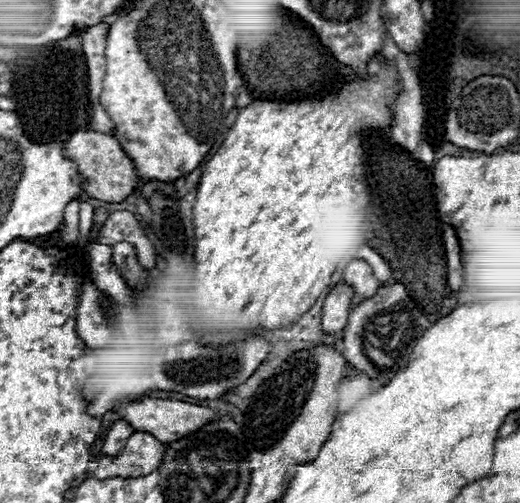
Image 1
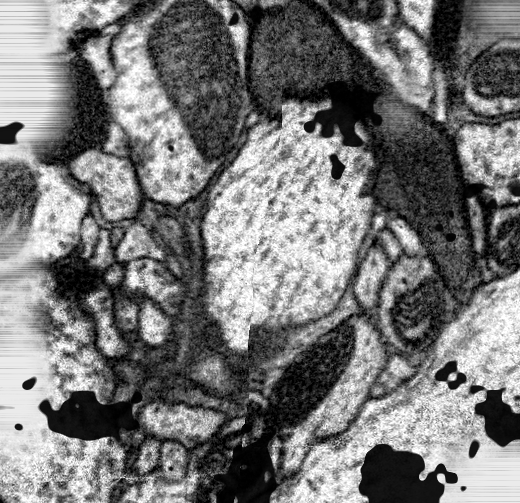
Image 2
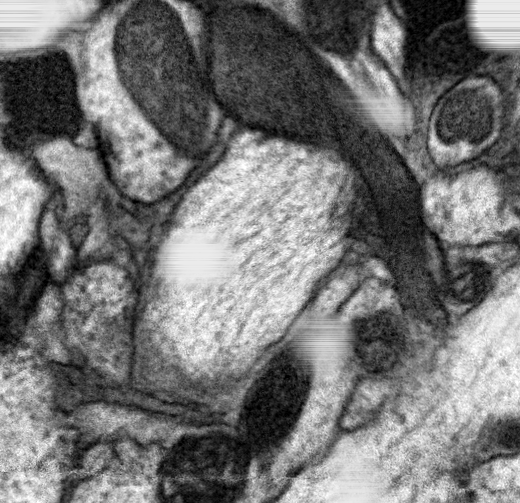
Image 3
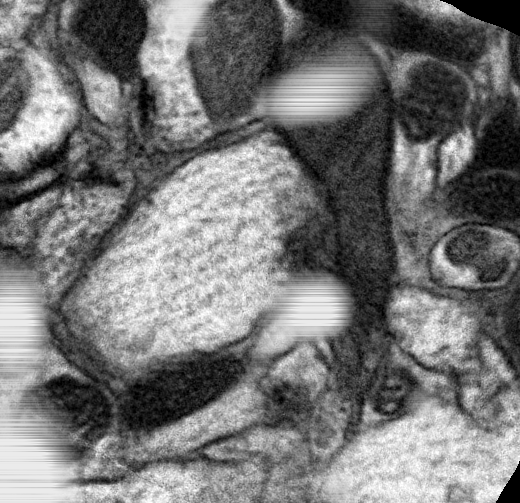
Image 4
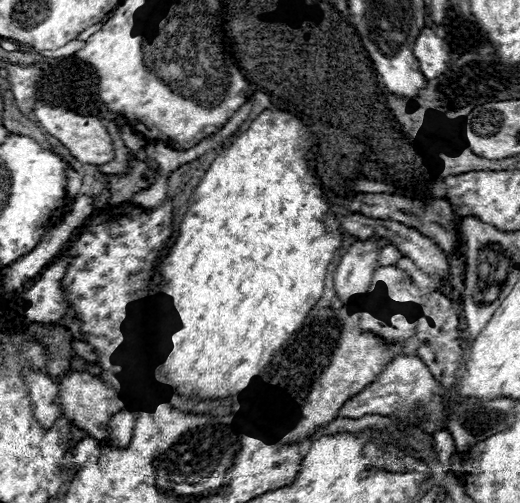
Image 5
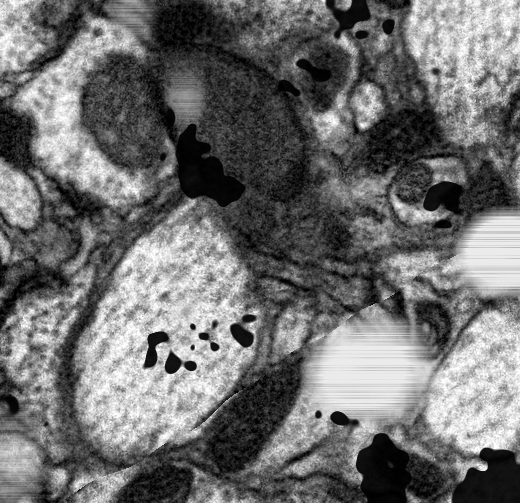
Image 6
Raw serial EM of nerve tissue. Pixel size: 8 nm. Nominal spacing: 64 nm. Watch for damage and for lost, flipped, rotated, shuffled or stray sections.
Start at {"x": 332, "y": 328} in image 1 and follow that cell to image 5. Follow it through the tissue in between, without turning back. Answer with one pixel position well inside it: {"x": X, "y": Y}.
{"x": 353, "y": 276}

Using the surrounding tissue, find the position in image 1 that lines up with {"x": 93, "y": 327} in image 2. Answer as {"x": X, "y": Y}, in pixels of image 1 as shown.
{"x": 68, "y": 311}

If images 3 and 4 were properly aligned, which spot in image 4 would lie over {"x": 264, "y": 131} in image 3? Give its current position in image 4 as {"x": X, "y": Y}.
{"x": 286, "y": 139}

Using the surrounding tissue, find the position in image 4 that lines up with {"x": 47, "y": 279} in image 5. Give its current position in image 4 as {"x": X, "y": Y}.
{"x": 20, "y": 208}

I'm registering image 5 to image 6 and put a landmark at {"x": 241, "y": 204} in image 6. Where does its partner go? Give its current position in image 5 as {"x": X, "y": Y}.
{"x": 310, "y": 135}

